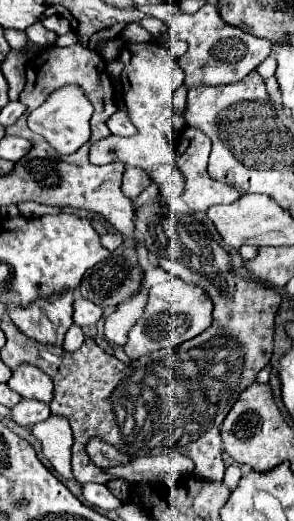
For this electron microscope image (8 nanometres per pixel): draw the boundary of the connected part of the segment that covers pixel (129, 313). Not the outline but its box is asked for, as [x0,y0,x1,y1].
[104,277,149,346]

